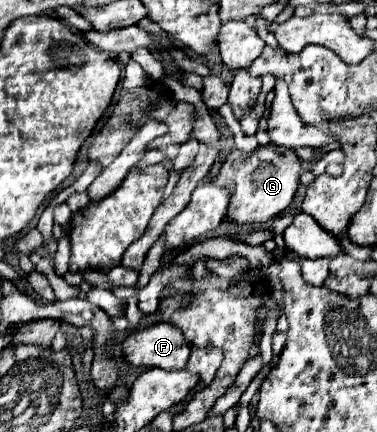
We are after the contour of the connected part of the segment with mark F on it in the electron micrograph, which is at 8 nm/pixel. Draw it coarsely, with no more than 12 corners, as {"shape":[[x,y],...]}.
{"shape":[[172,324],[122,342],[134,368],[184,368],[190,344]]}

